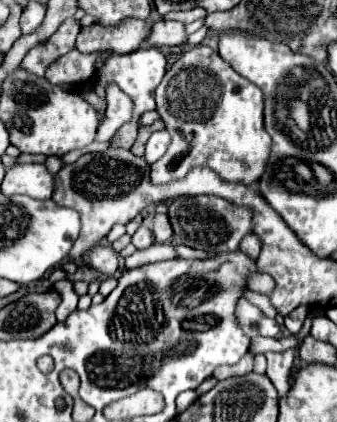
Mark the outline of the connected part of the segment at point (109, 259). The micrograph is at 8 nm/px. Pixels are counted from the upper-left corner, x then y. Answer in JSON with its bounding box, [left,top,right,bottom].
[90,245,118,275]

